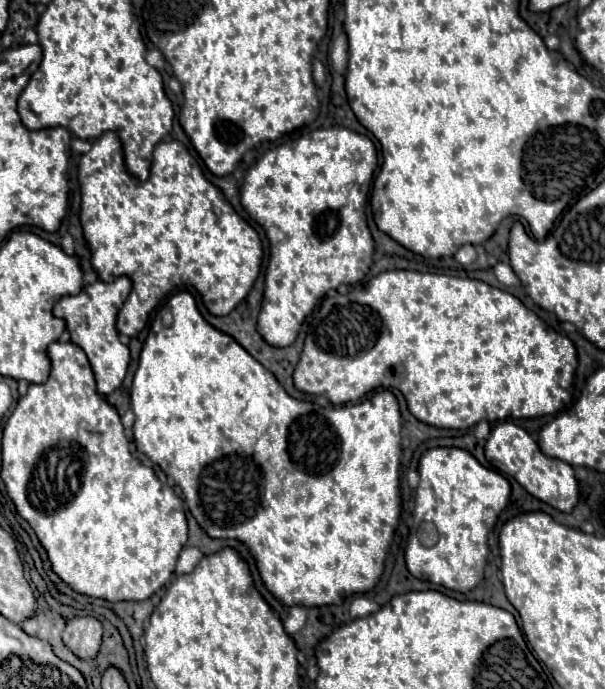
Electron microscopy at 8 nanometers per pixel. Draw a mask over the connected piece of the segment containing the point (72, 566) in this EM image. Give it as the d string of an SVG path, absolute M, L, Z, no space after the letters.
M56 341L48 347L48 355L50 355L50 361L52 361L48 383L30 385L28 393L24 397L20 397L16 409L12 411L12 415L8 417L6 427L4 427L4 435L2 435L2 479L6 483L8 495L14 501L18 515L22 515L30 523L30 527L36 531L40 543L48 551L52 569L74 591L80 591L84 595L90 595L90 597L102 597L102 599L108 599L108 601L124 601L124 599L126 601L144 601L168 583L168 579L174 573L174 565L178 561L178 555L180 555L182 547L186 545L188 521L186 521L186 513L184 513L184 507L182 507L182 499L174 493L174 489L168 483L164 483L156 477L156 471L152 467L144 467L140 463L140 459L136 459L130 453L130 443L124 435L124 425L120 421L120 415L118 415L116 407L110 405L106 401L106 397L102 397L96 391L96 379L94 379L90 361L88 361L86 353L82 351L82 347L78 347L72 341L64 341L64 343Z

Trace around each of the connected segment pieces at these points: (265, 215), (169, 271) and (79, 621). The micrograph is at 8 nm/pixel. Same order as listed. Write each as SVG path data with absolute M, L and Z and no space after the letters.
M330 127L310 131L306 137L270 149L248 171L242 185L242 205L250 217L264 227L270 241L270 261L264 285L266 303L258 317L258 331L270 345L292 345L306 315L312 313L326 291L336 289L342 283L358 283L368 273L374 255L374 239L364 209L370 191L368 179L372 183L376 165L376 147L370 137L348 127Z
M108 131L92 143L92 149L86 155L82 155L78 181L82 191L80 223L92 251L92 265L96 273L102 281L112 281L120 275L132 279L132 291L118 315L120 333L128 337L138 335L144 329L152 309L166 295L184 285L194 285L214 315L228 315L248 295L260 273L264 255L260 235L246 219L234 211L224 193L204 177L202 167L190 155L186 145L174 139L160 143L154 151L150 177L140 181L126 171L122 143L116 133Z
M72 617L66 623L62 641L74 649L78 657L96 657L102 643L102 623L96 617Z

